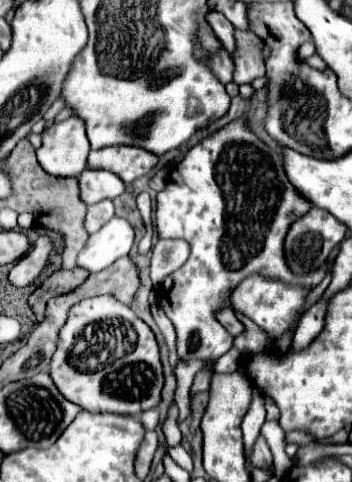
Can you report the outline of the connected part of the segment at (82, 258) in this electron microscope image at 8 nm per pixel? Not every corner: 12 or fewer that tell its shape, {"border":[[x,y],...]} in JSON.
{"border":[[113,216],[89,236],[77,266],[99,272],[129,254],[135,228]]}

